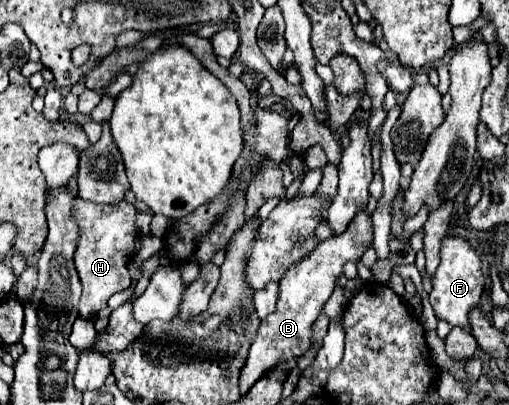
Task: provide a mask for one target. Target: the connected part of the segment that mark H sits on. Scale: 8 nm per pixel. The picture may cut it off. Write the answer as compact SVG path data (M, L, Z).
M78 198L74 204L74 216L80 226L80 240L74 260L84 288L80 298L80 316L94 318L94 314L106 308L106 302L112 294L122 292L132 284L128 274L128 262L134 258L134 244L140 238L140 230L136 226L138 210L126 200L120 200L116 204L94 204Z

